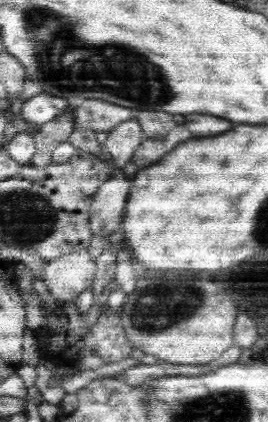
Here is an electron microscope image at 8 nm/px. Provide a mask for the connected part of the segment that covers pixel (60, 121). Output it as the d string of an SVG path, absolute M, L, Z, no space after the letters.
M73 105L64 109L56 118L42 124L39 131L34 132L36 154L34 154L30 165L41 171L45 166L52 163L52 152L60 144L70 138L70 134L76 129L72 118Z

